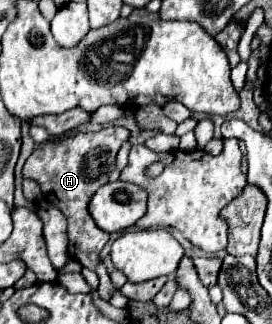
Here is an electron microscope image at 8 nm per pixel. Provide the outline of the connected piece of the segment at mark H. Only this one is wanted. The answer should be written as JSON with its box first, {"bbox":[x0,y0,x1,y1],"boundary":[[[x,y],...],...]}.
{"bbox":[22,127,130,299],"boundary":[[[106,127],[106,129],[94,131],[94,133],[78,133],[62,143],[46,143],[46,145],[38,147],[28,157],[28,161],[24,163],[24,169],[22,169],[24,179],[26,177],[36,179],[44,197],[52,197],[50,203],[56,205],[68,219],[70,257],[98,273],[98,277],[100,277],[98,293],[102,299],[108,299],[114,291],[114,285],[106,273],[106,267],[100,261],[100,251],[106,245],[110,235],[106,231],[98,229],[96,223],[92,221],[92,217],[88,213],[88,201],[96,193],[98,187],[108,183],[108,173],[114,171],[112,163],[116,161],[116,153],[118,153],[120,145],[128,141],[128,137],[130,137],[130,131],[124,127]]]}

